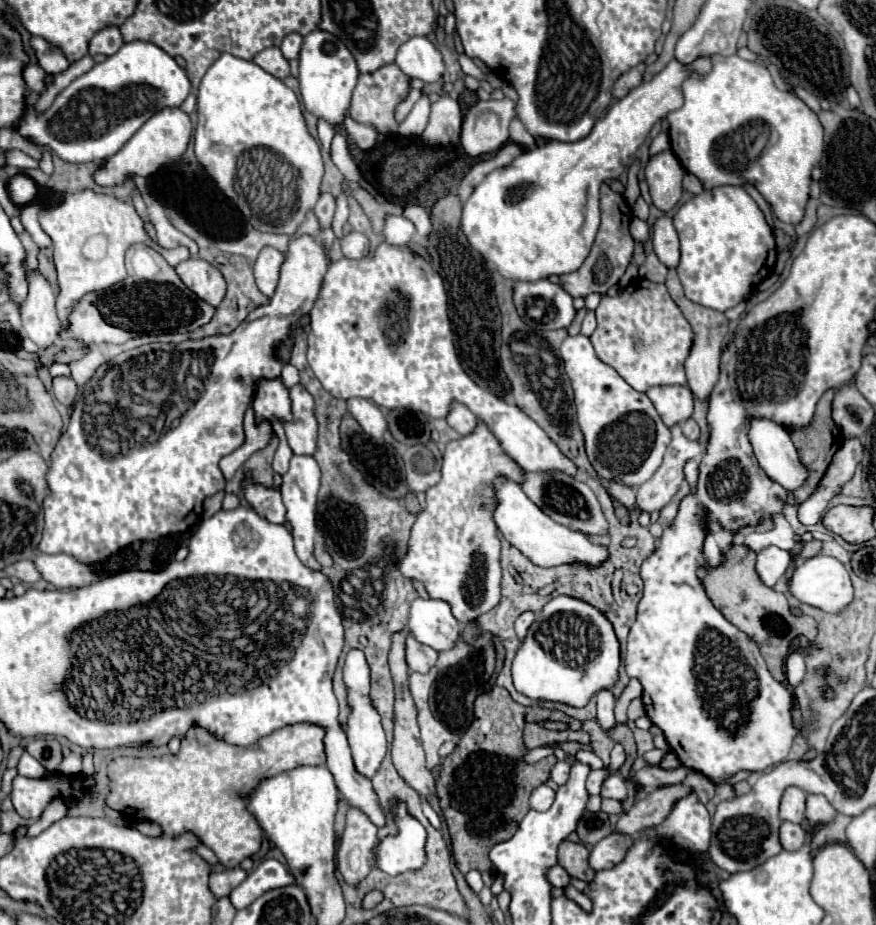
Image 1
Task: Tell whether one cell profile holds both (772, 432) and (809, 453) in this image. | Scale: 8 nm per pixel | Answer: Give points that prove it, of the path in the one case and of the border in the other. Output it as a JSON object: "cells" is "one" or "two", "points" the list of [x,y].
{"cells":"two","points":[[789,430],[791,440],[793,440],[795,448],[798,450],[801,462],[807,469],[806,481],[804,481],[800,488],[792,492]]}

